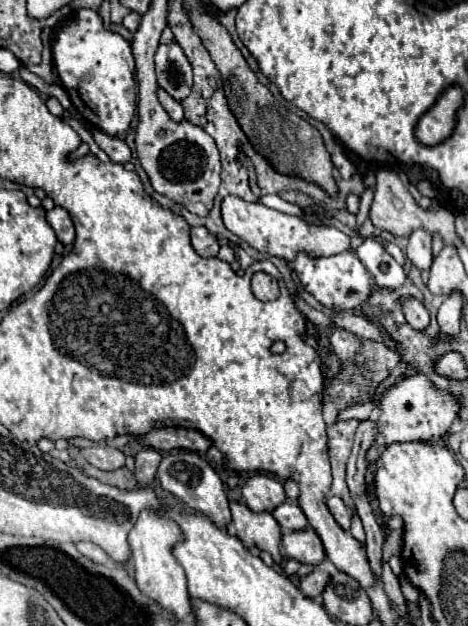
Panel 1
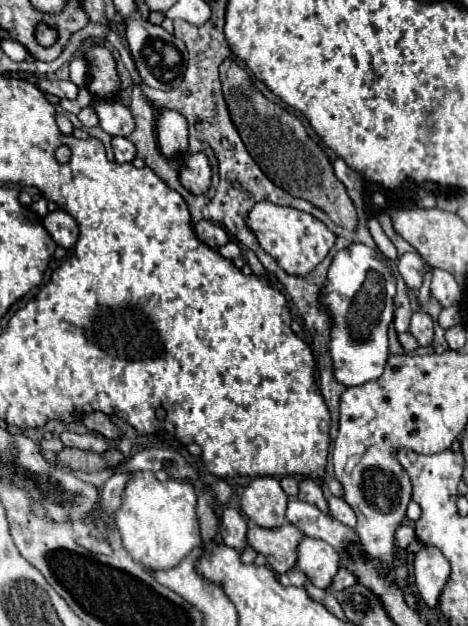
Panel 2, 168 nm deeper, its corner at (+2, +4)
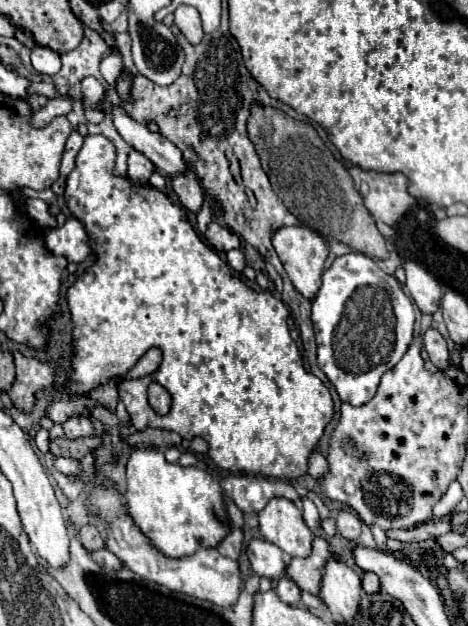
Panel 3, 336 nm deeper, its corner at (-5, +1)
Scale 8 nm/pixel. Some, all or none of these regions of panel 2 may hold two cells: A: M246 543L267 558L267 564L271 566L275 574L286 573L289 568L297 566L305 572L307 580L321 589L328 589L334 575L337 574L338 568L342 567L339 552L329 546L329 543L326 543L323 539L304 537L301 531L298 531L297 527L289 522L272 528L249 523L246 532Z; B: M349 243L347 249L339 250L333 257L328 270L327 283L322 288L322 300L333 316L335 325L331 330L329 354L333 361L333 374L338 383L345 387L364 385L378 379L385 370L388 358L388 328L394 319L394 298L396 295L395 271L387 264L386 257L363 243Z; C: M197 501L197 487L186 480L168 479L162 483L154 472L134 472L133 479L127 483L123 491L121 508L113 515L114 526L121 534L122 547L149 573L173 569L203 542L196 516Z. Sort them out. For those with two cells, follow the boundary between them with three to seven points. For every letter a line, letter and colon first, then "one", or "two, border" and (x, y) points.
A: two, border (304, 537), (296, 544), (294, 549), (296, 565)
B: one
C: one

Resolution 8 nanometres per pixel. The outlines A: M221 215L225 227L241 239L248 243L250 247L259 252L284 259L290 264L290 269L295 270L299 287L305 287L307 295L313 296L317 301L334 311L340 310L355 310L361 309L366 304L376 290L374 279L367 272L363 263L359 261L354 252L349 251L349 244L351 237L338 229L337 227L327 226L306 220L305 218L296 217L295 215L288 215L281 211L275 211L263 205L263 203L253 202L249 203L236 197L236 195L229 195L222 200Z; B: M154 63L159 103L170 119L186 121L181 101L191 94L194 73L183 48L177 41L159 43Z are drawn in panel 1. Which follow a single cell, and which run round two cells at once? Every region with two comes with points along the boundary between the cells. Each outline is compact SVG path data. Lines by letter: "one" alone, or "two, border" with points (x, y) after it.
A: two, border (348, 250), (329, 256), (311, 256), (302, 251), (290, 264)
B: two, border (158, 88), (161, 87), (172, 98), (180, 102)

